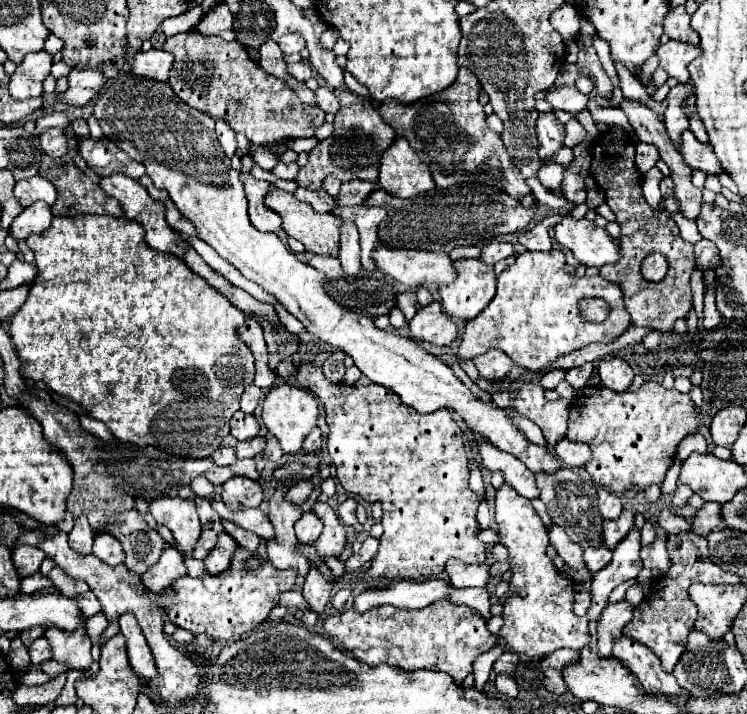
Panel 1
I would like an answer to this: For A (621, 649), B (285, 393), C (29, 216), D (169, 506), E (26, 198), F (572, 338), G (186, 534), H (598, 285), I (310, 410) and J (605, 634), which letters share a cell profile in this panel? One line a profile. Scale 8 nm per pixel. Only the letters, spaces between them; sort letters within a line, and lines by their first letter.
A
B I
C
D G
E
F H
J

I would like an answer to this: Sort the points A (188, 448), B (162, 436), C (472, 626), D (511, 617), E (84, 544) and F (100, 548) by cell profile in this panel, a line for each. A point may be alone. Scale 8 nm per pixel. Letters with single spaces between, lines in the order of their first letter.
A B
C
D
E
F

